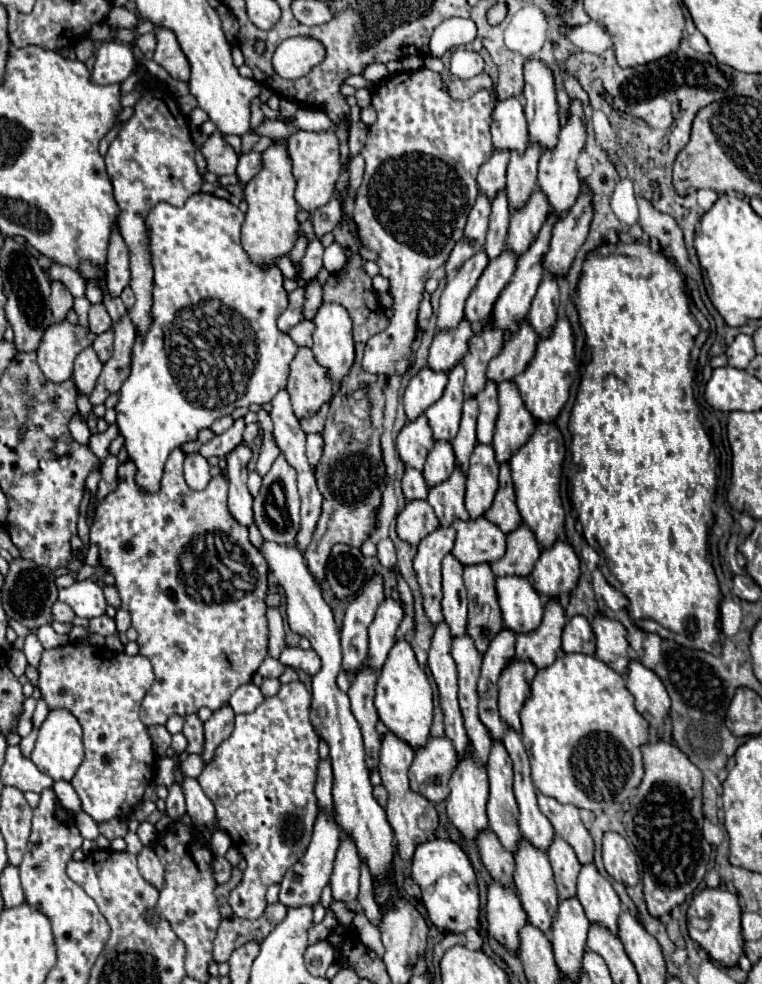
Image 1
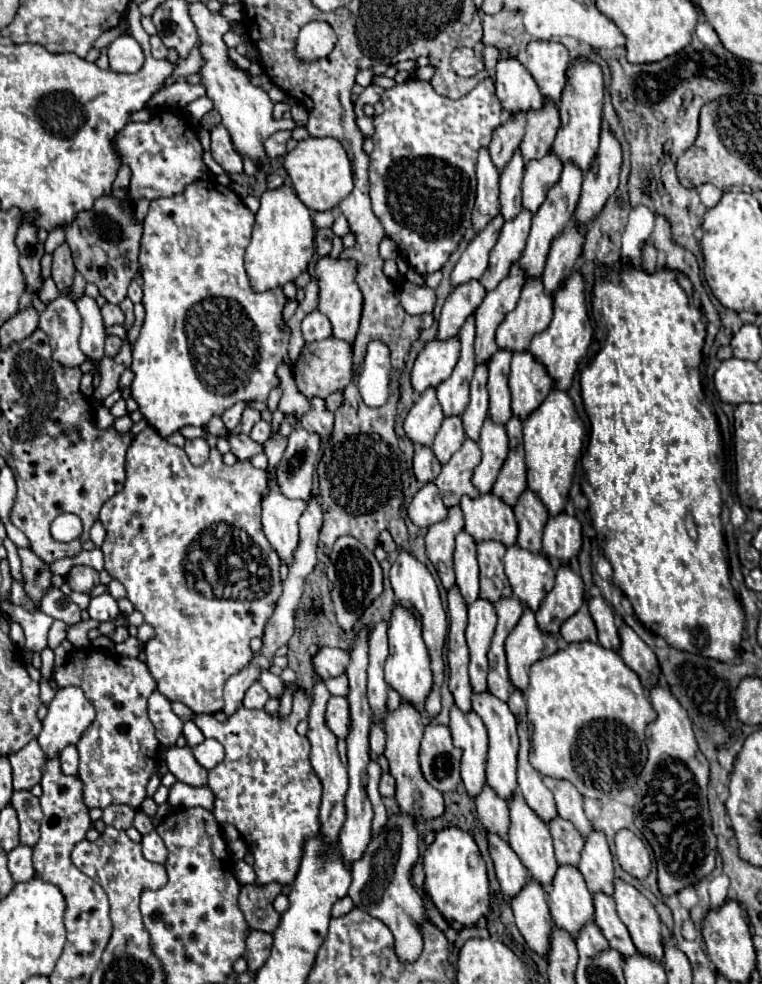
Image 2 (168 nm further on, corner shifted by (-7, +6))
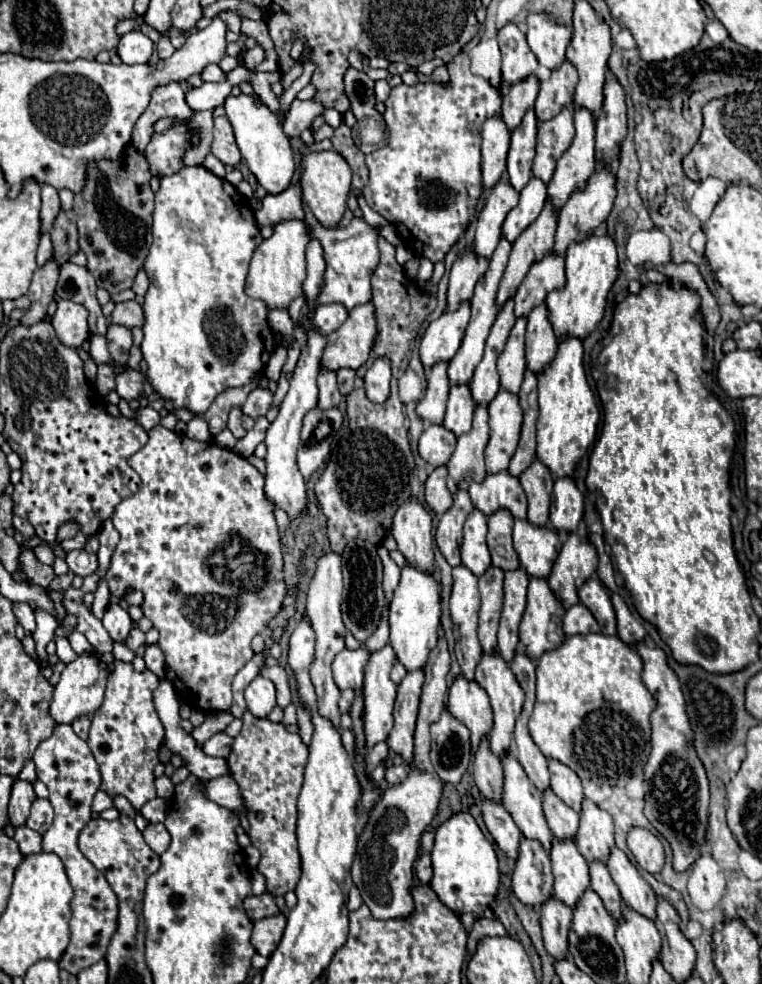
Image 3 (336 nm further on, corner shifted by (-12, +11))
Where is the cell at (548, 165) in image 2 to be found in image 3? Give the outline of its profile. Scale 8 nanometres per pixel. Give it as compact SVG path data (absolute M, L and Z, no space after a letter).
M563 107L553 119L539 123L537 131L537 155L533 161L533 175L541 177L541 181L549 183L553 177L553 165L557 157L569 149L573 141L573 113L569 107Z

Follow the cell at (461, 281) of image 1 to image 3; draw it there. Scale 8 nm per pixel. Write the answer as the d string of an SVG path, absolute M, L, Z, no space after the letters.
M503 177L499 183L493 185L493 189L487 195L487 203L479 213L477 233L475 233L475 249L483 257L491 257L493 249L497 247L497 241L501 239L501 225L507 217L507 213L517 205L519 191L513 189L507 177Z

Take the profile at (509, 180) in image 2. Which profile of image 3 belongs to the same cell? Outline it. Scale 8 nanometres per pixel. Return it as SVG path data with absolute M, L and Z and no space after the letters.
M533 107L525 113L523 121L511 131L511 147L507 155L507 175L511 185L519 191L533 177L531 165L535 157L535 135L537 135L537 117Z

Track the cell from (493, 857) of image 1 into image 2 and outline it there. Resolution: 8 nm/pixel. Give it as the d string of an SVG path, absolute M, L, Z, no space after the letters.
M484 786L484 790L476 796L476 814L490 834L498 834L500 838L508 838L510 818L508 818L508 804L498 798L490 786Z

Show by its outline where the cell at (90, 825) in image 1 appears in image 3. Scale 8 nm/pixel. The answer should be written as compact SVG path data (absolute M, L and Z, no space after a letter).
M97 791L95 797L93 797L93 803L91 803L91 809L93 809L95 813L101 813L101 811L109 809L111 805L113 805L113 799L111 799L105 791Z

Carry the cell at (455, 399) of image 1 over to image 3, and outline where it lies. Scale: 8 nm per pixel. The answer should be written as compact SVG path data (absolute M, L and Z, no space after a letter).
M501 237L499 239L499 245L497 249L493 251L491 259L489 259L489 269L487 273L477 281L475 285L475 293L471 297L471 319L469 319L469 325L465 329L465 335L463 335L463 341L461 341L461 347L459 351L455 353L455 357L449 361L449 381L451 385L455 383L469 383L471 377L473 377L473 371L475 367L479 365L481 357L483 357L483 347L485 347L485 341L487 341L487 335L491 331L491 325L497 317L497 303L495 303L495 297L497 297L497 287L499 287L499 281L503 277L503 271L507 267L507 257L509 257L509 251L511 251L511 243Z

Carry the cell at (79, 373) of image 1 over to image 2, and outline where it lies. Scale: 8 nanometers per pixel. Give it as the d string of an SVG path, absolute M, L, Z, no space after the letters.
M82 296L76 302L80 314L82 314L82 334L80 334L80 350L84 356L92 362L100 362L104 358L104 324L100 316L100 308L94 302L94 298Z

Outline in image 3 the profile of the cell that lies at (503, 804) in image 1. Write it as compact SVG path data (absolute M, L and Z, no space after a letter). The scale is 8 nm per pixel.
M499 651L493 653L483 653L481 661L475 669L475 679L477 683L487 691L489 699L491 699L491 707L493 707L493 729L489 731L489 743L493 753L497 753L501 757L501 753L505 753L505 749L511 747L511 737L513 737L513 725L517 715L521 713L521 705L523 705L523 689L519 687L509 663L499 655Z

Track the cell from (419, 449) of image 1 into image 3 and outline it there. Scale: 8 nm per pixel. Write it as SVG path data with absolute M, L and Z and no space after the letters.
M447 361L433 365L427 377L427 391L417 405L417 415L425 423L441 423L447 407L449 379L447 379Z

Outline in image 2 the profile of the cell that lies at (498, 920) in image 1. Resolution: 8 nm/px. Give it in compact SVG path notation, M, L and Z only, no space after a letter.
M488 834L488 848L490 856L496 868L496 876L500 882L500 890L506 896L506 900L516 898L516 894L526 886L528 872L520 864L514 850L508 846L506 840L502 840L496 834Z

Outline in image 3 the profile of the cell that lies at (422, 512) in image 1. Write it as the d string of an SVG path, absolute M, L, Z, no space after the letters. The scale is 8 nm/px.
M441 465L441 467L435 467L435 471L427 477L425 481L425 499L427 499L427 505L437 513L445 513L451 503L453 503L453 497L445 485L445 479L447 479L447 467Z

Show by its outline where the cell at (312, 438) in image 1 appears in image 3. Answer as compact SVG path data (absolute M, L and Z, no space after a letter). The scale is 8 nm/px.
M321 369L319 371L319 403L321 409L331 409L333 405L341 403L341 393L337 387L337 379L335 379L335 371L331 369Z

